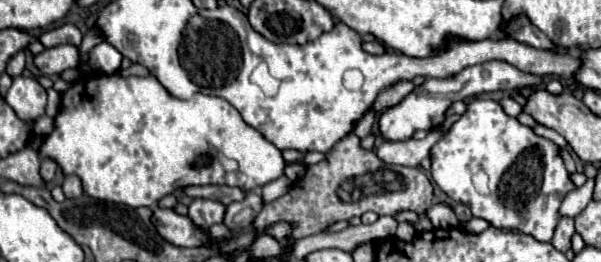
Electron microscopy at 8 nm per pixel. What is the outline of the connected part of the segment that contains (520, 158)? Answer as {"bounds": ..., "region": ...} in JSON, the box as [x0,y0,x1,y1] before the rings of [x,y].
{"bounds":[430,98,574,242],"region":[[[476,98],[468,104],[468,112],[448,130],[448,134],[430,150],[432,154],[432,178],[454,200],[470,206],[472,216],[490,222],[496,228],[518,230],[540,242],[550,242],[558,226],[558,208],[564,196],[574,188],[568,170],[554,142],[540,138],[532,128],[522,126],[516,118],[504,114],[498,102],[490,98]]]}

